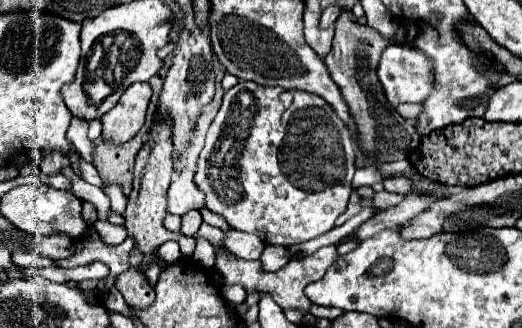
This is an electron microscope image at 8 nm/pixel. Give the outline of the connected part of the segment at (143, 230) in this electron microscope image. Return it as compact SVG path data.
M167 121L155 123L149 131L149 139L139 149L139 155L135 157L135 169L133 169L133 191L129 195L127 207L123 211L125 217L125 229L129 237L137 241L137 249L145 255L151 255L159 245L165 241L174 240L179 243L180 251L184 256L191 256L196 247L196 239L187 237L179 232L167 231L163 227L163 219L167 215L167 189L171 183L173 173L173 145L171 145L171 127L167 127Z

